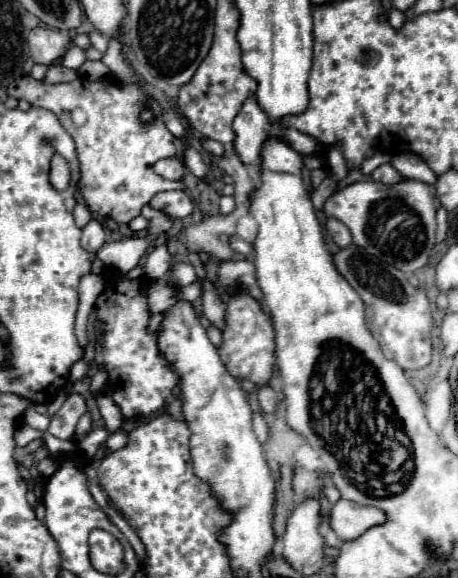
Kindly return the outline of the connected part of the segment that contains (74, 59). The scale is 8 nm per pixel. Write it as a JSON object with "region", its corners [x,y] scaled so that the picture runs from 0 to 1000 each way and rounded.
{"region":[[[162,78],[162,81],[153,81],[153,85],[148,85],[148,92],[140,95],[135,112],[140,112],[140,116],[153,116],[153,119],[175,119],[183,106],[188,106],[188,99],[183,99],[179,85]]]}

